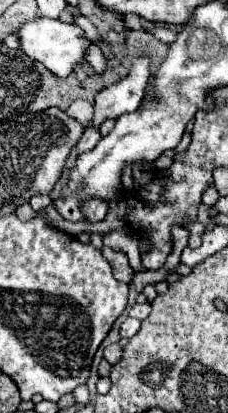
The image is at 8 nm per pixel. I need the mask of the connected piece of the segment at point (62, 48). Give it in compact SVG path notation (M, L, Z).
M35 18L31 22L25 22L19 28L19 40L21 40L21 50L29 58L45 64L45 68L51 74L61 76L61 78L71 74L73 68L85 60L87 48L91 44L91 40L85 38L83 30L77 24L65 24L61 20L43 20L43 18Z

